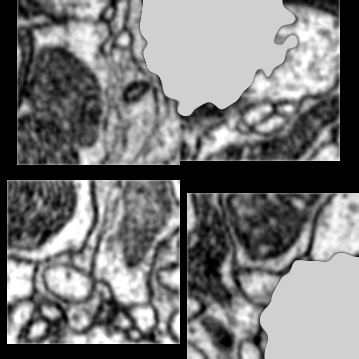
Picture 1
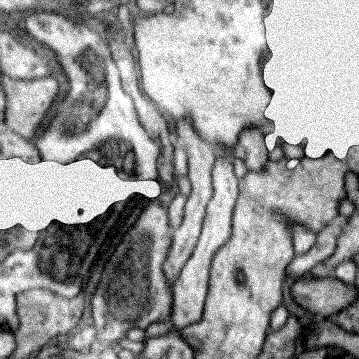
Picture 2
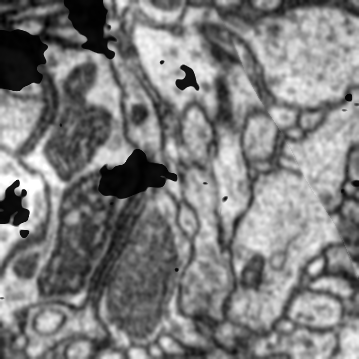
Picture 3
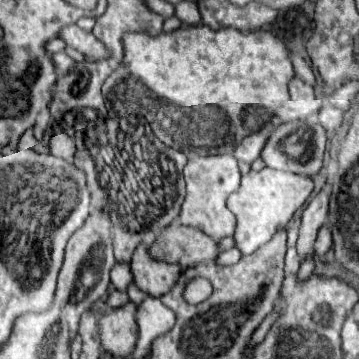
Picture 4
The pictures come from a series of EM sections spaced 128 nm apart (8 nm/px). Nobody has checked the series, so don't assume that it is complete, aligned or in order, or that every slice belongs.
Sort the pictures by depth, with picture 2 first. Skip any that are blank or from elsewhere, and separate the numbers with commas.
2, 3, 1, 4

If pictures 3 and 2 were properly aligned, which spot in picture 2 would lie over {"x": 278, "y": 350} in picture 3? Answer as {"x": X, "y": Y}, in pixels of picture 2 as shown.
{"x": 269, "y": 334}

